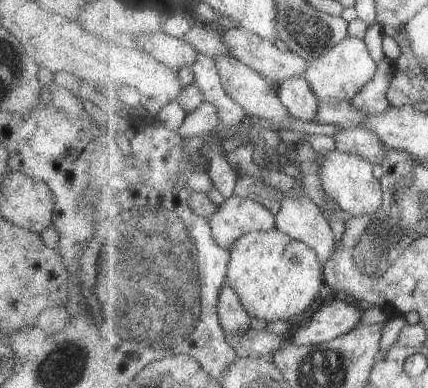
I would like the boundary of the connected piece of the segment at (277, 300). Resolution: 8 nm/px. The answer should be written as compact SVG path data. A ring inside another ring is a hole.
M281 229L253 231L242 236L230 248L227 284L237 292L253 318L266 322L300 319L319 296L324 283L324 264L316 249Z

